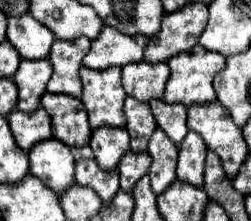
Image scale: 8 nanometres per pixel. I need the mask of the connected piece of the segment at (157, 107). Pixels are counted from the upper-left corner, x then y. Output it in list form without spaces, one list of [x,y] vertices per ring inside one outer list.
[[[151,99],[149,101],[151,105],[151,111],[153,111],[153,117],[159,125],[159,129],[165,131],[165,135],[175,143],[179,145],[185,135],[187,135],[187,107],[181,107],[179,103],[177,105],[169,105],[161,99]]]

